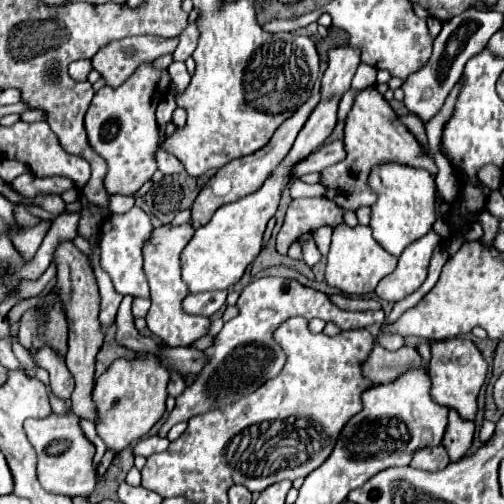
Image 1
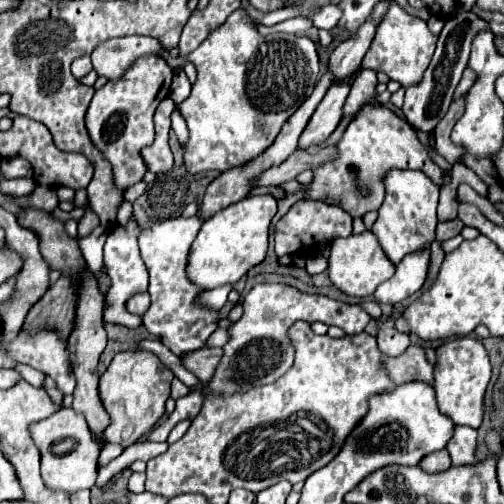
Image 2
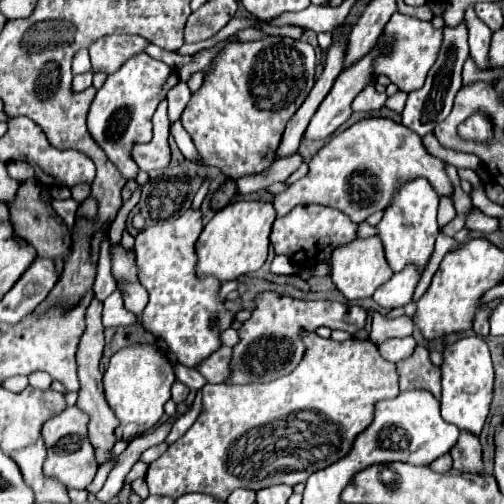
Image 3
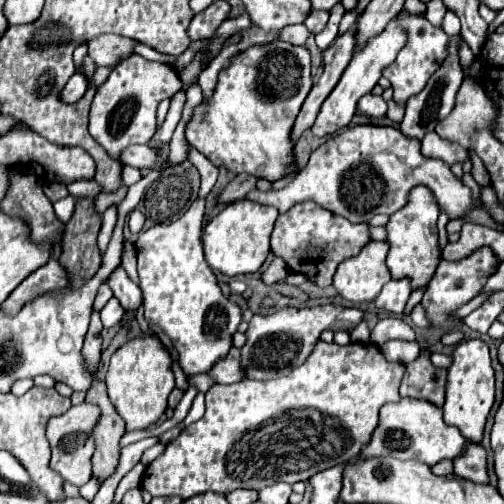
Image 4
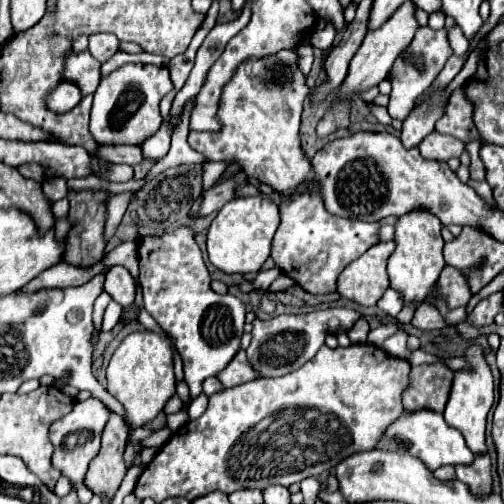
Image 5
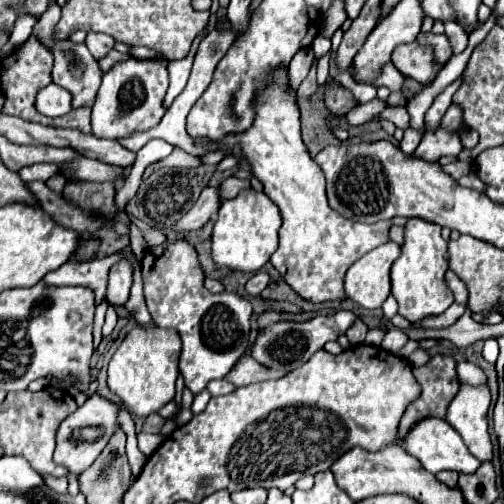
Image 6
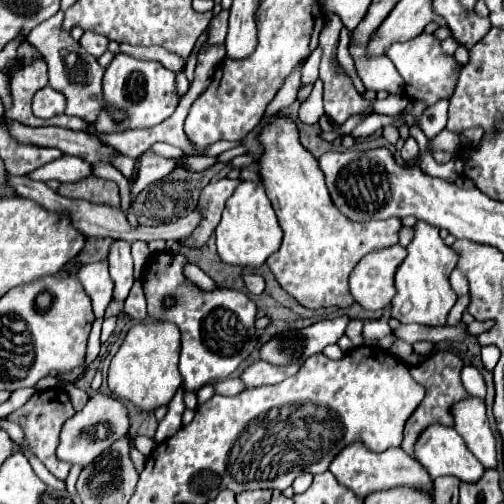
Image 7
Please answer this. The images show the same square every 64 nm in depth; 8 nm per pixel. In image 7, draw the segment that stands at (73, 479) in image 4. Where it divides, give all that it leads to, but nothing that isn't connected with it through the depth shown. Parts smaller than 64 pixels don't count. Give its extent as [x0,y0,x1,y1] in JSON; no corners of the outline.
[56,394,130,466]

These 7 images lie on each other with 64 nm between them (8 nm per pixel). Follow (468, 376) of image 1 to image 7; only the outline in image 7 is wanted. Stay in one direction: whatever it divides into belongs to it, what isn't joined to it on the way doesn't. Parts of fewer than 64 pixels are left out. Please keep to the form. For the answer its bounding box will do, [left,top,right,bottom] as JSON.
[452,396,496,468]

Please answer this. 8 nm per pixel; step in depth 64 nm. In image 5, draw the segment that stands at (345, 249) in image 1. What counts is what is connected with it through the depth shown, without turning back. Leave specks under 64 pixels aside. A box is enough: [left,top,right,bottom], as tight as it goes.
[338,242,392,306]

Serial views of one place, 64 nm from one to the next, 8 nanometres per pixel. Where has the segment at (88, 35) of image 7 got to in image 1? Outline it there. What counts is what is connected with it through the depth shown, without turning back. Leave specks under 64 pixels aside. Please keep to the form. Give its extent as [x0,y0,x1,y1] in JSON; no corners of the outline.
[92,36,178,88]

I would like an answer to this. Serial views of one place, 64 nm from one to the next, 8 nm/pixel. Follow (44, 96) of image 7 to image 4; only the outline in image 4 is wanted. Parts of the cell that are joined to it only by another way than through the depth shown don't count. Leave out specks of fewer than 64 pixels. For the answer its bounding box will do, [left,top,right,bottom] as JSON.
[62,72,88,102]

